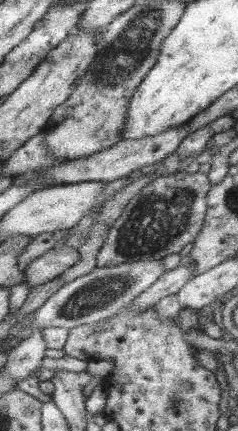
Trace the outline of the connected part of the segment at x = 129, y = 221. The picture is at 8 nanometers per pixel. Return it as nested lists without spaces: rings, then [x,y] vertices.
[[[182,169],[151,180],[128,202],[123,214],[108,230],[96,258],[96,268],[151,259],[162,261],[173,253],[179,254],[187,244],[194,243],[199,231],[203,229],[210,188],[208,174],[189,174]]]

